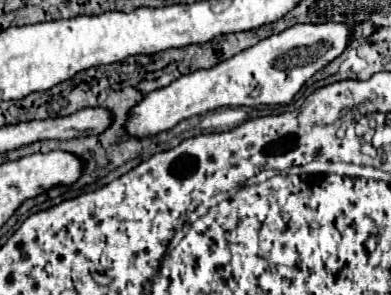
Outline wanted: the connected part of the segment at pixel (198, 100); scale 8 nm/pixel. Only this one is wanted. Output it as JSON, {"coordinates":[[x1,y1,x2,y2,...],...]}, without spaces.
{"coordinates":[[326,22,326,24,296,24,284,32,272,34,270,38,258,42,252,48,220,62,208,70,196,70,172,82,166,88,150,92,138,106,134,106,132,116,126,124,130,136,148,138,158,132,170,130,180,120,196,114,212,112,224,106,258,106,258,104,286,104,294,94,312,78,318,70,328,66,338,58,348,42,354,38,354,26,360,28,360,36,368,38,374,34,374,24,364,22]]}

